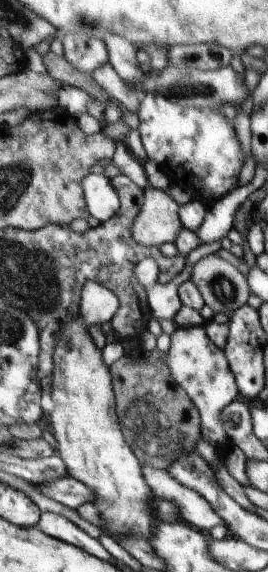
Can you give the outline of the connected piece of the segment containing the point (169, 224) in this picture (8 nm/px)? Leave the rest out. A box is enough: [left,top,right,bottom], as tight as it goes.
[132,186,184,247]

